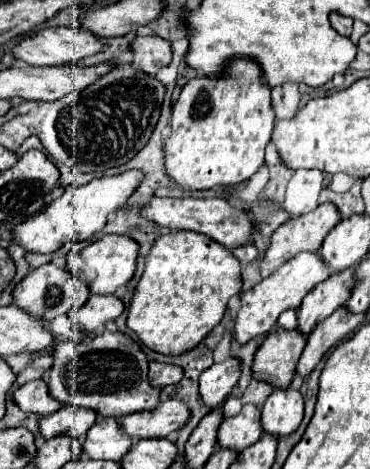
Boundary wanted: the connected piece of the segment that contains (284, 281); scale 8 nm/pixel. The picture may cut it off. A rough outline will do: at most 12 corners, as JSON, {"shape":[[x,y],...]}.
{"shape":[[299,253],[241,293],[239,345],[265,337],[321,281],[319,253]]}

